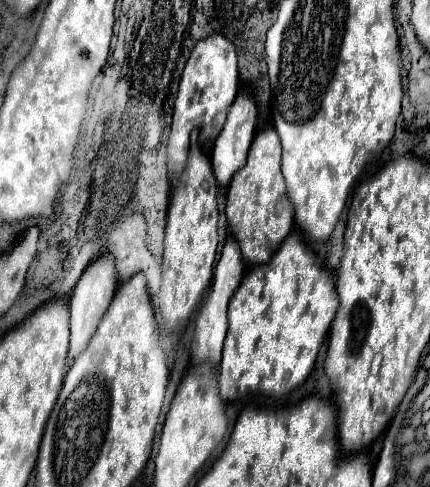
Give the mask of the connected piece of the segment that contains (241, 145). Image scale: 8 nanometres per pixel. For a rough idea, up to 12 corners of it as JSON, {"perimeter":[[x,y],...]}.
{"perimeter":[[241,90],[227,110],[211,164],[227,188],[243,168],[257,128],[257,104]]}

